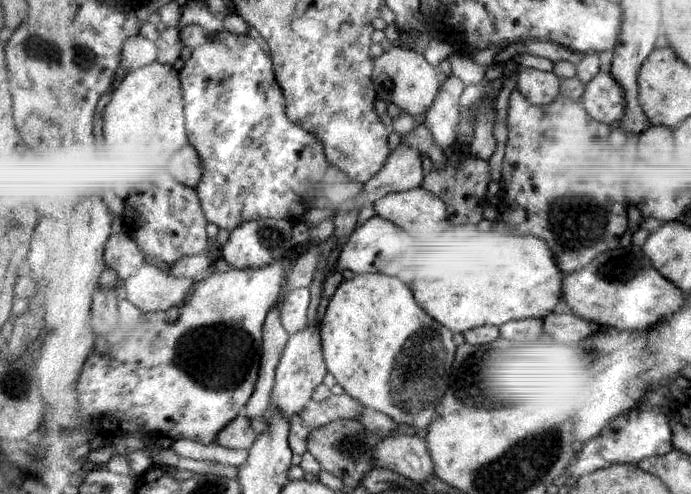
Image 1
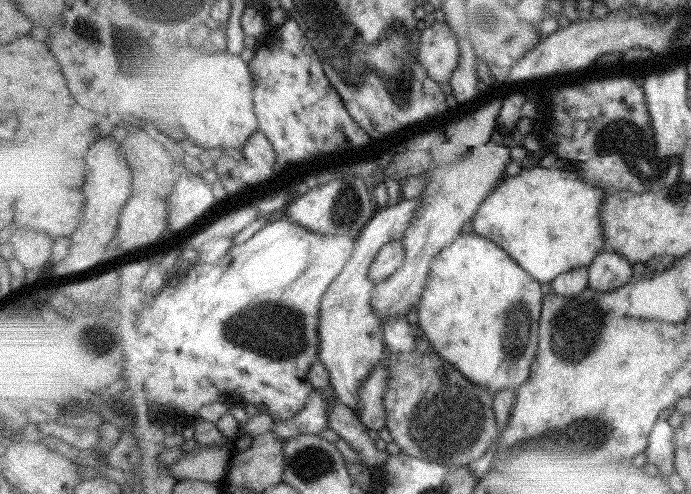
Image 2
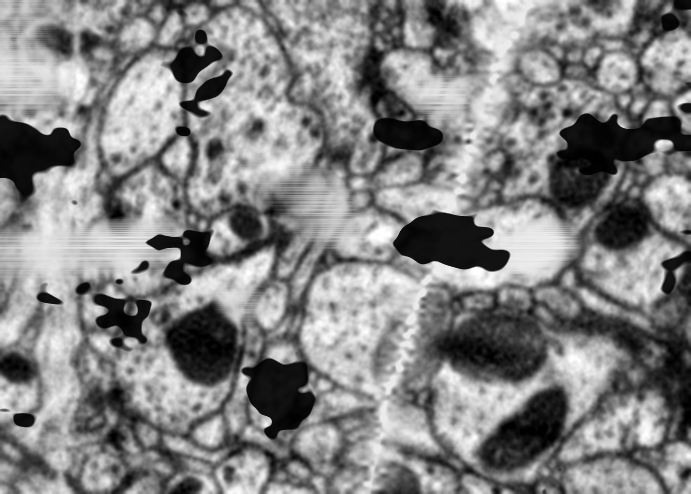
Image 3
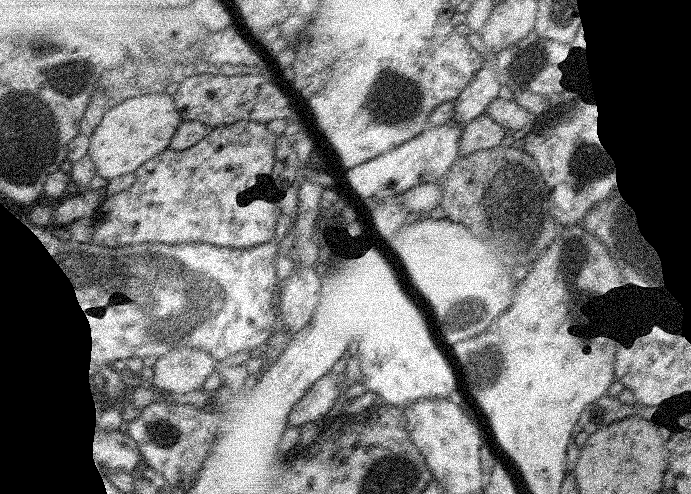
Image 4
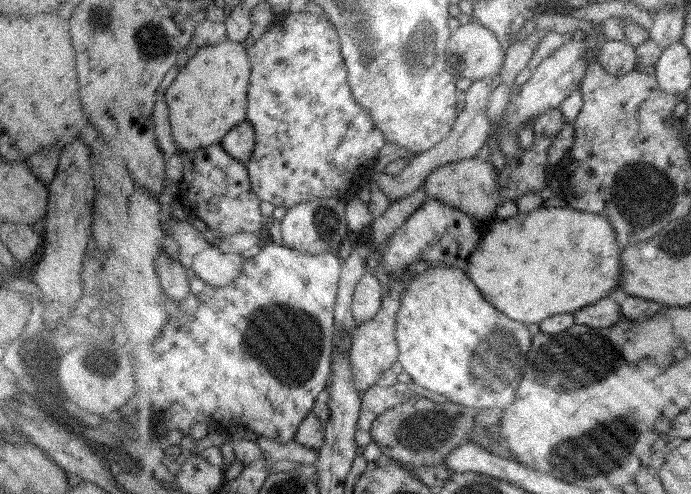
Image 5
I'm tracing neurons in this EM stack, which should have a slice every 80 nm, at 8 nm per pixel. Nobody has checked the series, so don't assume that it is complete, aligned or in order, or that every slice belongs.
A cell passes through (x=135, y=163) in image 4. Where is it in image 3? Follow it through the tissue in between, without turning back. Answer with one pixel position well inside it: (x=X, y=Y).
(x=145, y=114)

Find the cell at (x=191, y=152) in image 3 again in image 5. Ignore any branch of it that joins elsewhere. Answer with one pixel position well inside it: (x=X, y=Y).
(x=240, y=143)

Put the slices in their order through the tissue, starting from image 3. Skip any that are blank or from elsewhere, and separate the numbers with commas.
3, 1, 5, 2, 4

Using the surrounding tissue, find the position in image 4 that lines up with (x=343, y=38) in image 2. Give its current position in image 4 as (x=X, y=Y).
(x=129, y=276)

